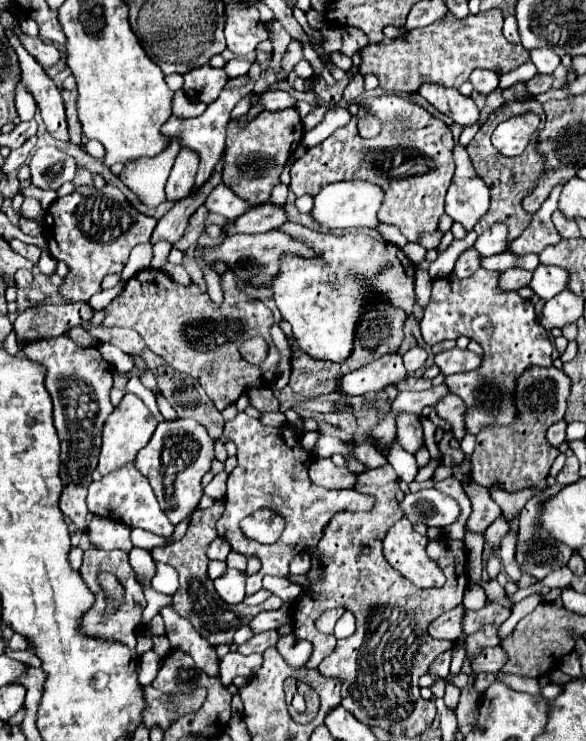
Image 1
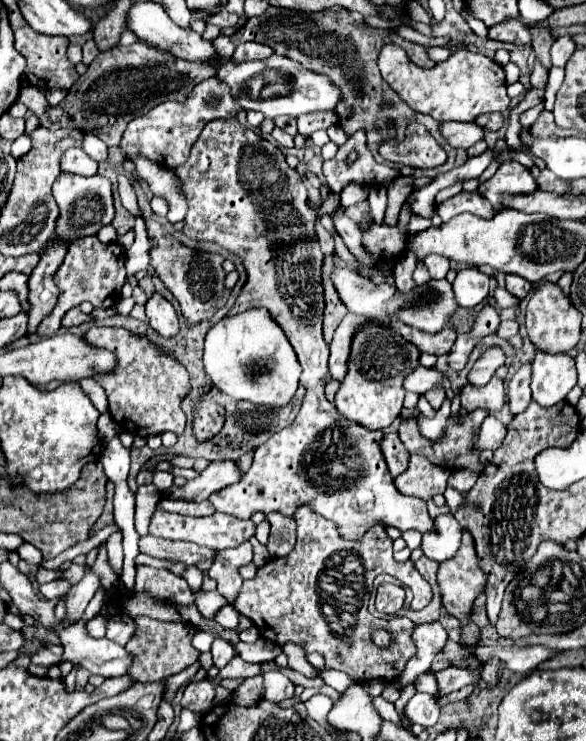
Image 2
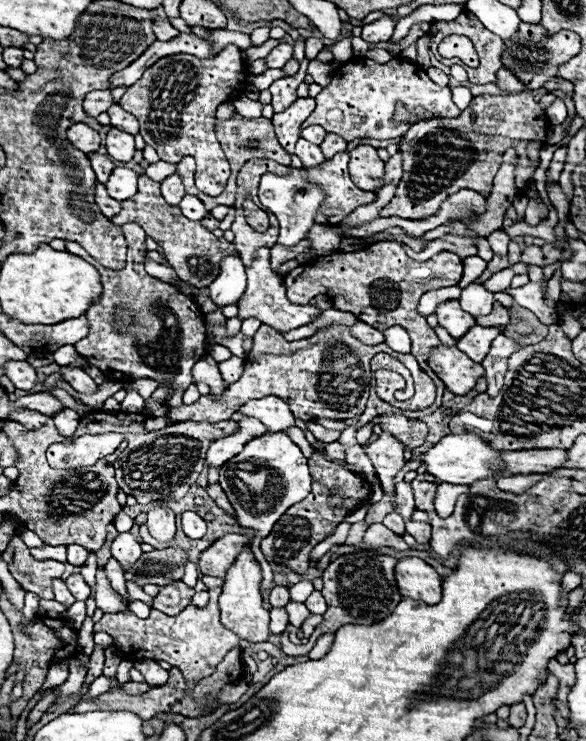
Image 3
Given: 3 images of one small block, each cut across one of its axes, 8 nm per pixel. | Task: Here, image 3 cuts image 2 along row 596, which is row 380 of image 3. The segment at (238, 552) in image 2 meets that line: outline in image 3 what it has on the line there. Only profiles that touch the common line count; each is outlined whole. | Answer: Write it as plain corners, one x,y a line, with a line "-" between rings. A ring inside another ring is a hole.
232,356
230,360
224,360
218,364
220,366
220,372
222,372
222,378
226,384
232,384
234,380
238,380
238,376
242,376
244,372
244,360
238,358
238,356

